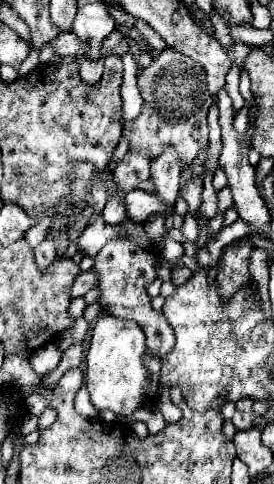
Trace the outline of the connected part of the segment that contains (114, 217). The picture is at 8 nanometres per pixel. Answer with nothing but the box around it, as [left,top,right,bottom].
[102,201,126,225]

